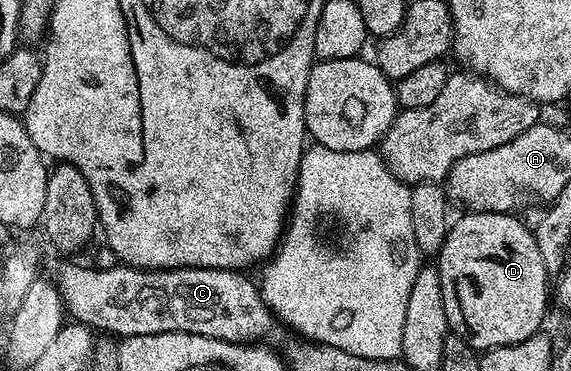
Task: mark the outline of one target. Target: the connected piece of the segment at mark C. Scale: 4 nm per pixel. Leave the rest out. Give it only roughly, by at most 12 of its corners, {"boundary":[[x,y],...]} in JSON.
{"boundary":[[79,268],[67,315],[112,338],[264,342],[274,317],[231,268]]}

